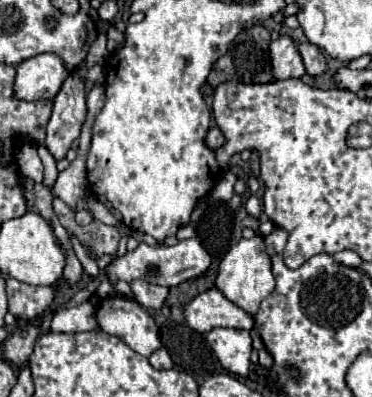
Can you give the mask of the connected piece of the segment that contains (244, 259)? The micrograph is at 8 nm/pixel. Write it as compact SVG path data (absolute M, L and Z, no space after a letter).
M255 235L253 239L241 239L235 247L231 247L219 265L219 275L217 275L215 283L217 283L217 289L229 301L233 301L237 307L245 309L249 315L255 315L259 303L275 289L271 261L269 261L269 255L265 253L263 237Z

